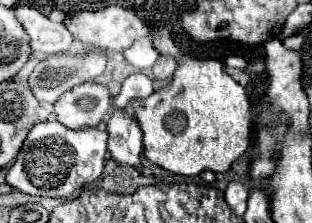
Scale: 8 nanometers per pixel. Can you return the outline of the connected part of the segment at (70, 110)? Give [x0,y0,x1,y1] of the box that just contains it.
[53,83,109,129]

